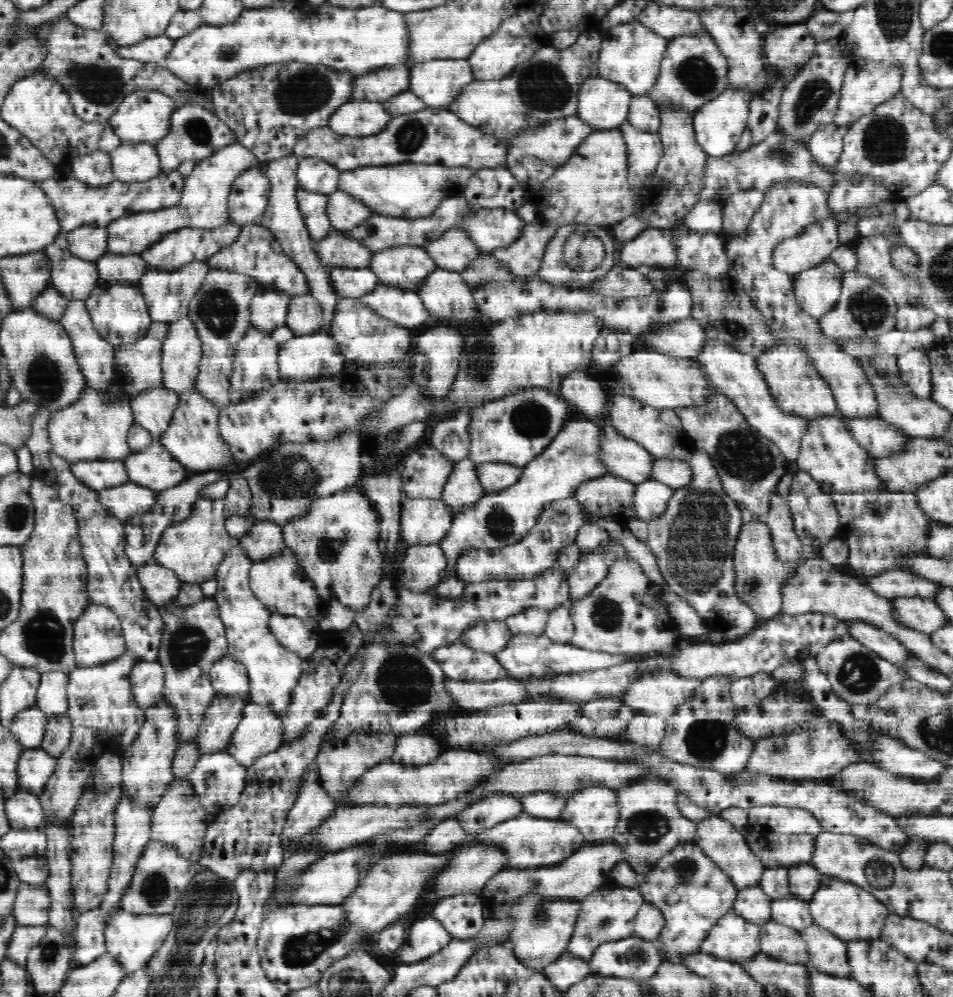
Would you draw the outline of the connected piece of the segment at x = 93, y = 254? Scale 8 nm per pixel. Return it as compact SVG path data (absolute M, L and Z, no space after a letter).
M82 225L66 234L70 253L77 258L94 262L108 252L107 227Z

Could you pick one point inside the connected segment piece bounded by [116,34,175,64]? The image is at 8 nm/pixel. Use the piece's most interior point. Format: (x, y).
(154, 50)

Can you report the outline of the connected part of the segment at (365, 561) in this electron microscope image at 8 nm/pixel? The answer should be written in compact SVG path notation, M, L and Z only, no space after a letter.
M358 487L336 492L308 504L306 512L282 525L282 536L298 557L324 602L338 601L360 611L383 579L384 560L379 550L380 518L374 503Z

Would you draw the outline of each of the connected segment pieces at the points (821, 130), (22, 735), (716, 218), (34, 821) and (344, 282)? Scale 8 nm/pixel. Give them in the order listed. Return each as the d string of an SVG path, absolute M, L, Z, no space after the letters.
M834 123L819 126L809 136L806 145L818 163L834 171L836 170L839 156L843 151L843 138L845 134L846 128L838 127Z
M35 704L21 710L13 719L9 730L25 749L39 749L44 741L50 716Z
M698 201L685 218L682 225L699 233L719 233L723 230L723 201Z
M19 790L6 799L6 816L12 829L41 829L43 808L40 798L33 793Z
M368 267L364 268L330 268L333 288L341 299L359 298L367 292L381 286L377 274Z

